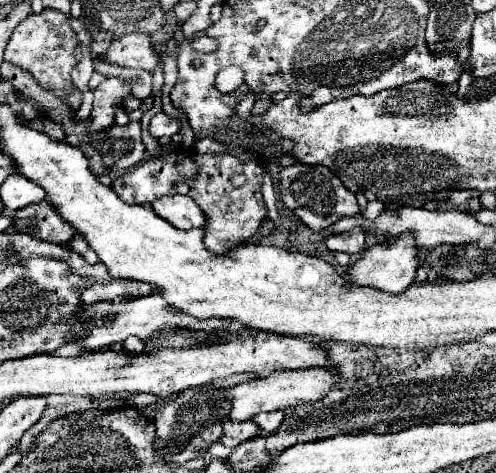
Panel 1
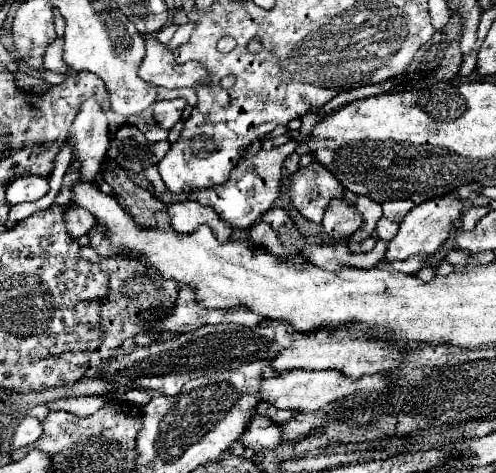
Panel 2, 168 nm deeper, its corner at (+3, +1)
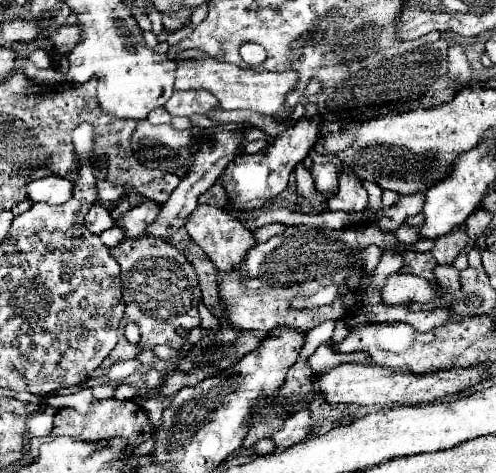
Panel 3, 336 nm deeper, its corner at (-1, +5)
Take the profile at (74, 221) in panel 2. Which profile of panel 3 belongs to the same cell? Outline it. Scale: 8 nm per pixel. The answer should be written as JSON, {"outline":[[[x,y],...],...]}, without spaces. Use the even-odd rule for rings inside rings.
{"outline":[[[94,203],[86,215],[86,229],[92,231],[94,235],[98,235],[110,227],[114,227],[114,219],[100,203]]]}

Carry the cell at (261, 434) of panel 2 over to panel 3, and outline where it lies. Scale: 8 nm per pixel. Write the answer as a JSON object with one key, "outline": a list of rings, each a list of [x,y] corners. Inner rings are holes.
{"outline":[[[304,409],[304,411],[290,415],[284,421],[282,429],[278,433],[274,433],[270,439],[274,441],[274,445],[278,449],[284,449],[284,447],[296,445],[298,441],[304,441],[308,433],[310,433],[310,413]]]}

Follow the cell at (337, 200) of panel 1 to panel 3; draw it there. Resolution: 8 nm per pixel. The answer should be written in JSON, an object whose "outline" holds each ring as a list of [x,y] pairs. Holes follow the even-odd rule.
{"outline":[[[314,163],[310,169],[312,177],[314,177],[314,185],[316,191],[322,193],[326,199],[330,199],[336,189],[338,189],[338,173],[336,167],[332,163]]]}

